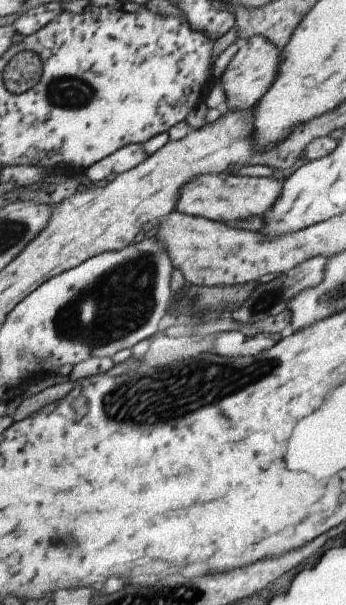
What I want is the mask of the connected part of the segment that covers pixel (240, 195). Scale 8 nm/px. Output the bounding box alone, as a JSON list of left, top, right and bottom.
[174,171,282,224]

